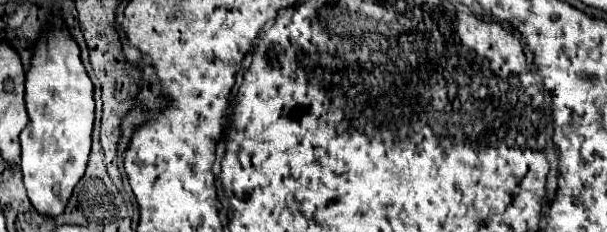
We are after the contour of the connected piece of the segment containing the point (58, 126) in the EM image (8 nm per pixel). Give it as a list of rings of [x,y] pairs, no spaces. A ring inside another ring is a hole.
[[[59,16],[53,18],[53,28],[37,42],[33,62],[27,72],[25,104],[31,122],[21,132],[23,182],[29,200],[39,214],[59,216],[65,210],[77,182],[85,174],[85,160],[77,156],[83,150],[91,150],[95,124],[93,82],[81,64],[79,46]]]

